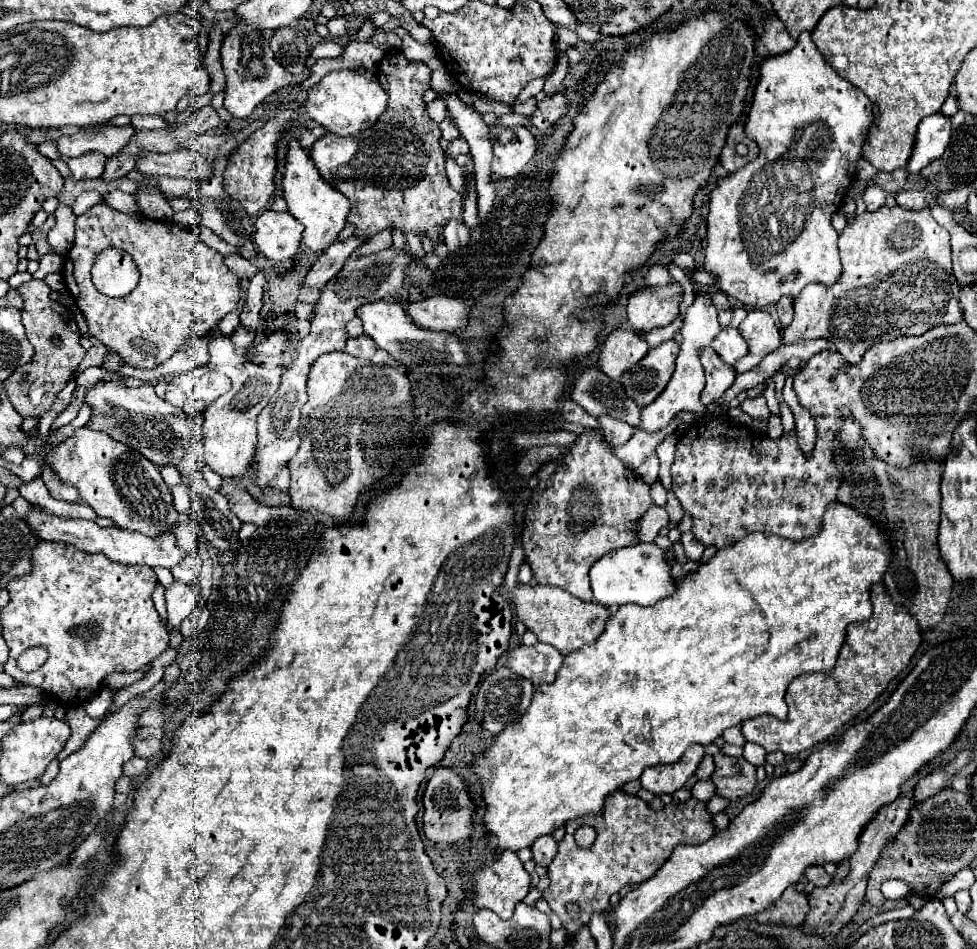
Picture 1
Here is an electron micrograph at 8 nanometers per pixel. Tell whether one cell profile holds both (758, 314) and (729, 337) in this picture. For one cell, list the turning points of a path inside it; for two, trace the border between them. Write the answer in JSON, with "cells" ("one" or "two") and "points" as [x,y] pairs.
{"cells":"two","points":[[733,366],[740,359],[743,359],[749,351],[747,342],[745,342],[739,329]]}

